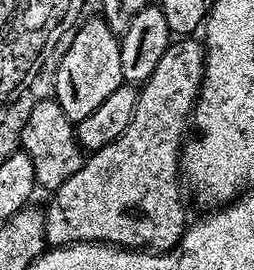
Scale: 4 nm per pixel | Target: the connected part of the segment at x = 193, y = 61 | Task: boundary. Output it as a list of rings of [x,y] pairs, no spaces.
[[[176,39],[166,47],[166,55],[162,55],[158,67],[154,67],[148,80],[139,86],[140,98],[138,107],[134,107],[130,127],[126,127],[114,143],[95,150],[83,167],[74,171],[74,175],[70,175],[70,179],[51,194],[52,202],[44,213],[44,240],[49,246],[99,241],[118,245],[121,249],[167,251],[180,242],[186,228],[180,155],[190,129],[196,98],[200,96],[200,85],[204,81],[204,47],[199,40],[192,40],[196,39]]]

